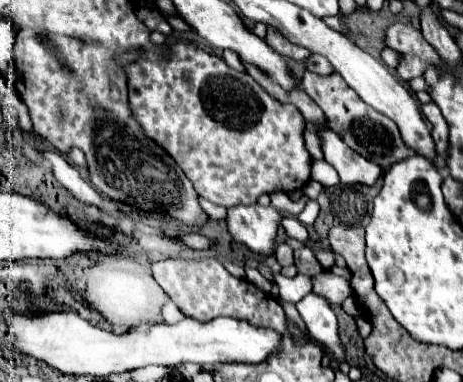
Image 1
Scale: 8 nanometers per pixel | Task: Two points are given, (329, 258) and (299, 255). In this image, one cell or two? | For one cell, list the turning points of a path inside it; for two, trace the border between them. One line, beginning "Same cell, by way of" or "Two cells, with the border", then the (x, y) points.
Two cells, with the border (313, 251), (313, 253), (315, 253), (315, 257), (317, 257), (317, 261), (321, 263), (321, 267), (323, 267), (323, 269), (325, 270)

